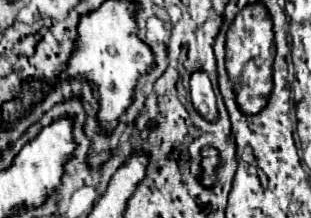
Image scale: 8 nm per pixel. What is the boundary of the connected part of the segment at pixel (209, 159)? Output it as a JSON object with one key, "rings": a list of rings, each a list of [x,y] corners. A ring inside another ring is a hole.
{"rings":[[[208,147],[202,151],[202,169],[204,169],[204,175],[200,177],[204,185],[212,185],[214,183],[214,169],[218,165],[218,151]]]}

